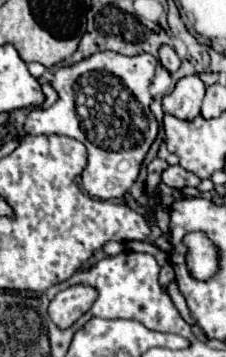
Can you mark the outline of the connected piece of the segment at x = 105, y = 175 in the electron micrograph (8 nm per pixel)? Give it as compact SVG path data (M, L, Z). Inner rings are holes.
M96 52L88 60L82 60L74 66L58 68L54 72L54 90L58 92L58 102L50 108L34 108L24 124L26 134L60 134L74 140L80 140L88 150L88 164L82 172L82 186L90 196L110 200L124 196L134 180L138 178L140 166L150 150L150 144L156 140L158 122L150 112L152 96L148 92L158 60L152 54L140 56L120 56L116 52Z

